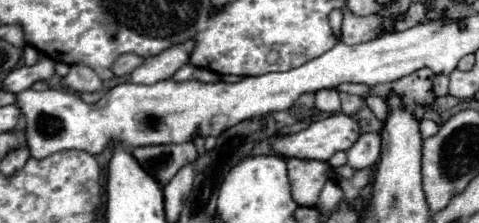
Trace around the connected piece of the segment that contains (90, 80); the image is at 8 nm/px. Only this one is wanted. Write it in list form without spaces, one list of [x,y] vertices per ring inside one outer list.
[[[72,64],[70,72],[62,78],[64,88],[78,88],[82,92],[100,92],[102,80],[86,64]]]

